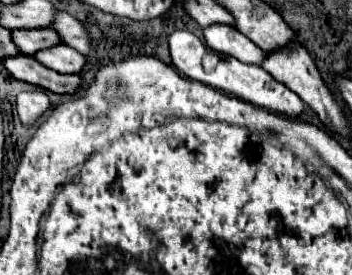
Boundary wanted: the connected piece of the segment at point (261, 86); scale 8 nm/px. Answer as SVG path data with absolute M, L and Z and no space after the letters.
M174 31L168 37L168 43L170 43L172 63L184 77L206 83L208 87L214 87L222 93L234 95L238 99L244 99L248 103L254 103L256 107L262 107L274 113L284 113L290 117L296 117L302 113L304 109L302 99L294 91L290 91L284 83L276 81L270 73L266 73L260 65L246 65L234 57L222 57L222 53L214 53L212 49L206 49L206 45L190 31Z

